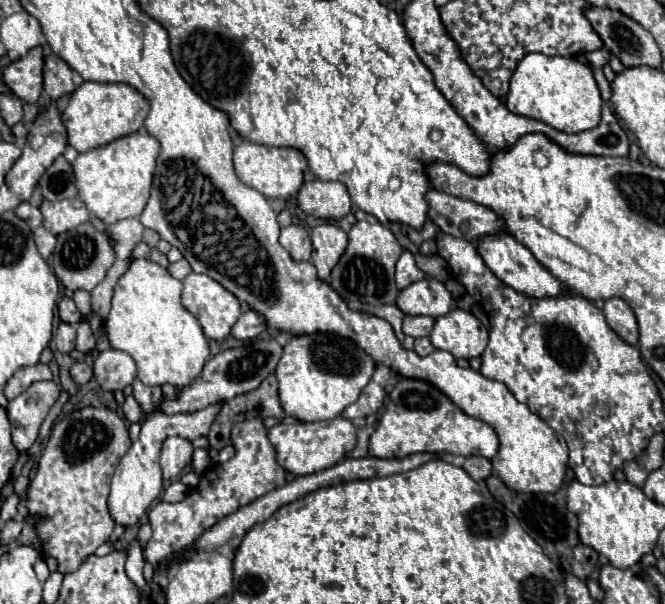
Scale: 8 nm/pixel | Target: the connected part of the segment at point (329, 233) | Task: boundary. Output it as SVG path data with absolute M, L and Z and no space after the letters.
M322 224L312 228L312 264L318 270L318 276L322 280L330 278L332 268L338 264L340 256L346 250L348 244L348 234L334 226L334 224Z

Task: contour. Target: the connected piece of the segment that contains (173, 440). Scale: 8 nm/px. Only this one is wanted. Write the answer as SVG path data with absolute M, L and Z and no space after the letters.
M170 436L164 440L162 446L162 456L160 456L160 466L162 474L166 480L174 480L182 474L184 466L190 464L192 458L192 442L180 436Z

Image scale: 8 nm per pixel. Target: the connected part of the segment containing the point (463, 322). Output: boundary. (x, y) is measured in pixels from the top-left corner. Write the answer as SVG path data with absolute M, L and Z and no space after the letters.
M456 308L436 318L430 340L438 350L446 350L454 358L474 358L484 352L488 330L474 314Z

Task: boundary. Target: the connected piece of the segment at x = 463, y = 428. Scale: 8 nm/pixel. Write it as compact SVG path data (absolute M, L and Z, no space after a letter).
M400 378L390 392L390 402L378 428L370 436L370 456L376 458L406 458L414 452L448 452L454 456L484 456L492 458L498 452L496 432L482 420L464 414L450 398L428 382Z

